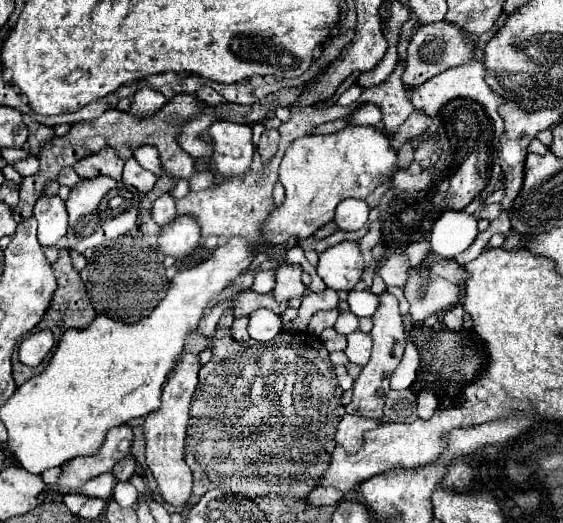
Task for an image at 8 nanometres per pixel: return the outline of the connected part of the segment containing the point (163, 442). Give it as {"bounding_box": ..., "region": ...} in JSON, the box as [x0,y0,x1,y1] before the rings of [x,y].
{"bounding_box":[143,353,199,507],"region":[[[191,353],[181,355],[177,367],[173,369],[173,373],[169,373],[169,377],[165,381],[163,395],[161,395],[161,409],[147,415],[145,423],[143,423],[143,433],[147,439],[147,467],[151,469],[155,481],[157,481],[161,497],[173,507],[187,505],[187,501],[191,497],[193,477],[185,463],[183,453],[185,453],[185,429],[187,429],[187,421],[189,421],[191,397],[197,387],[197,373],[199,373],[199,357],[191,355]]]}

